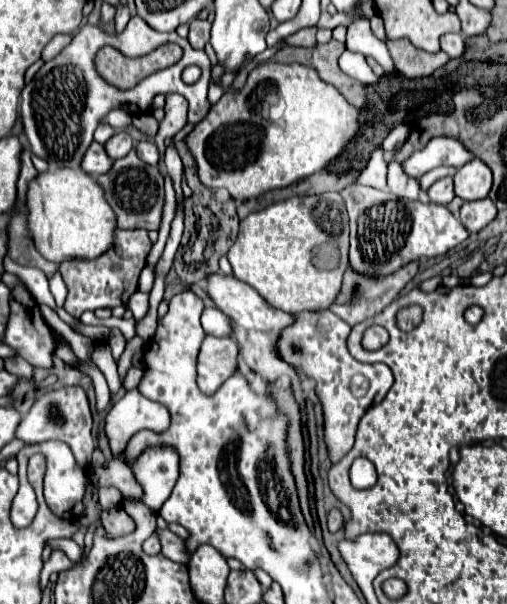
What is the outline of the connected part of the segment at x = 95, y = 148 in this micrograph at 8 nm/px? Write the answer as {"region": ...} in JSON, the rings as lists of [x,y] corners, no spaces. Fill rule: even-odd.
{"region":[[[93,142],[83,156],[81,170],[87,172],[89,176],[97,176],[97,174],[103,174],[103,170],[109,170],[109,168],[111,168],[111,160],[107,158],[107,154],[103,154],[103,144]]]}

